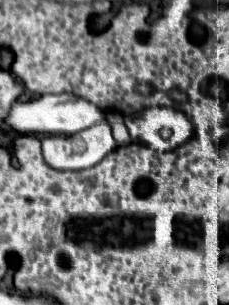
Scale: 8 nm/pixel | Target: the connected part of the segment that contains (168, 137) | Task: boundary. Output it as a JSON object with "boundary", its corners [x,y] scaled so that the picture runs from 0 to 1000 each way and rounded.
{"boundary":[[[642,354],[607,374],[546,380],[572,459],[668,492],[755,492],[843,446],[834,393],[755,354]]]}

